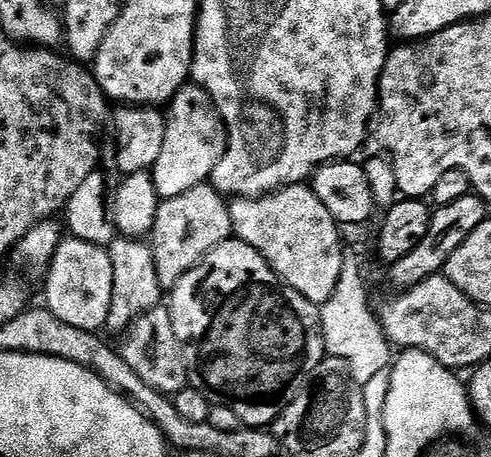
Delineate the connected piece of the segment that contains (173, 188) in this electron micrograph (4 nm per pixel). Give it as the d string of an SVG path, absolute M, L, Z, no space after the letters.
M189 82L178 89L167 105L166 115L166 143L150 171L156 193L169 200L178 194L186 194L186 190L194 190L194 186L205 183L211 177L214 166L218 166L228 148L228 136L210 94L194 83Z

